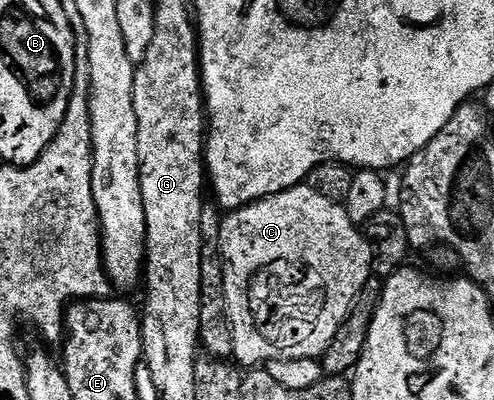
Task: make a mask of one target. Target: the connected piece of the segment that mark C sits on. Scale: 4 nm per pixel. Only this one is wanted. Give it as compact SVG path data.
M306 185L291 187L282 193L274 193L270 197L260 199L240 207L236 211L227 212L220 221L220 257L224 261L224 305L228 309L228 323L232 326L232 350L235 362L241 368L252 369L257 365L267 365L275 359L301 359L310 357L320 359L324 350L334 341L341 325L347 321L360 290L373 278L372 247L368 244L365 232L346 213L343 203L330 201L330 197L322 197L322 193L314 193Z

